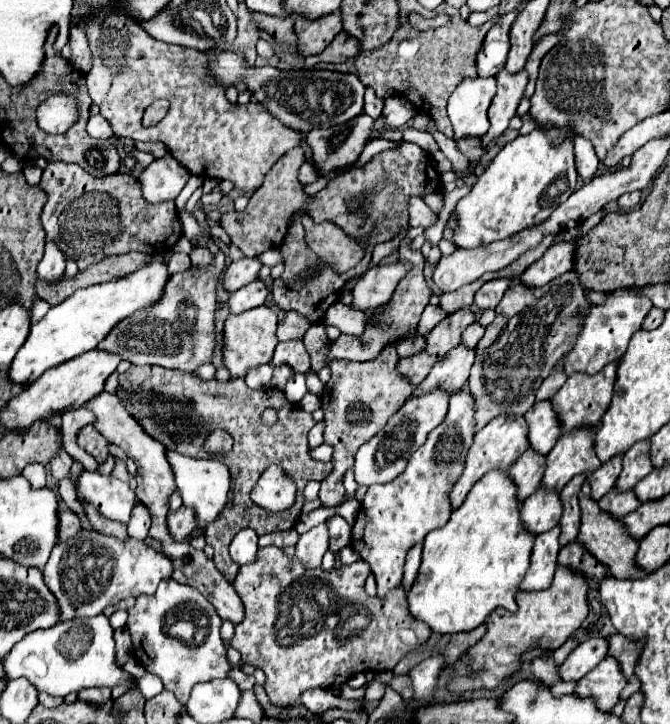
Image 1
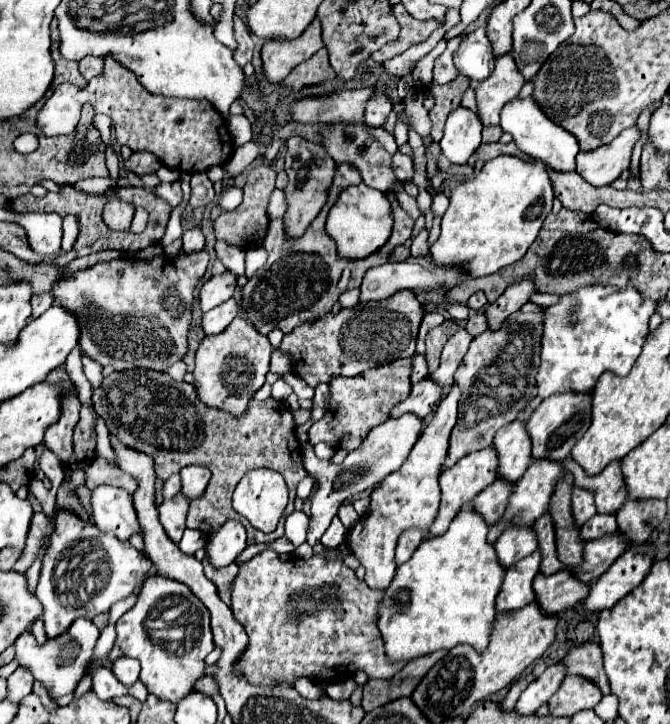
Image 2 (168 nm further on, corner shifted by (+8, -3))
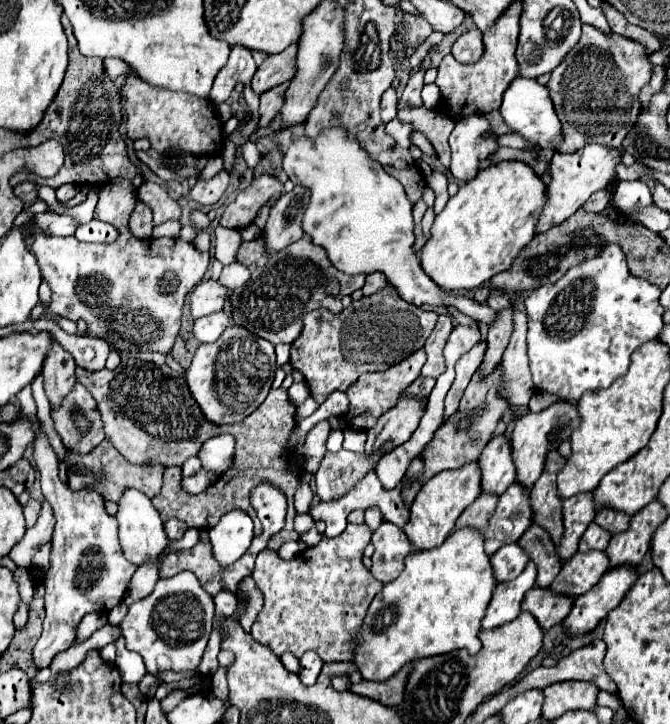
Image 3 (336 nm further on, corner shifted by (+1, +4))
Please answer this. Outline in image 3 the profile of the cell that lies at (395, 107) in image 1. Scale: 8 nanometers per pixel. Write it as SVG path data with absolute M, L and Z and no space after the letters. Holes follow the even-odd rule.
M413 130L411 134L413 134L413 136L411 136L411 142L413 142L415 146L419 146L421 152L425 152L425 154L429 154L429 156L435 156L435 150L433 150L433 146L429 144L429 140L425 138L425 134L421 134L419 130Z

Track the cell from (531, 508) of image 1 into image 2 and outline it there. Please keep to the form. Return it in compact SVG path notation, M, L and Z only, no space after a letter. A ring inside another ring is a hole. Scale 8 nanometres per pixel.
M532 527L506 529L494 545L502 567L512 567L514 563L524 559L526 555L534 553L536 547L538 547L538 541L536 541Z

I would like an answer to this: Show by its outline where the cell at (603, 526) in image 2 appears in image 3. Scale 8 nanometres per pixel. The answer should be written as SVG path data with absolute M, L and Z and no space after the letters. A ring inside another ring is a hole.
M591 522L589 528L585 530L585 534L579 540L579 552L587 552L587 550L605 550L607 542L609 542L611 534L609 530L601 528L599 524Z

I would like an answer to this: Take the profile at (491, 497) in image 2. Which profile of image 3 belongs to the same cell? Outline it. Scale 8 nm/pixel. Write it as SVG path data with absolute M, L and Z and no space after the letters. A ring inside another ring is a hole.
M483 492L481 496L477 496L477 500L465 508L465 512L457 518L457 526L455 528L465 528L465 526L473 526L477 530L485 528L485 524L489 522L489 518L493 516L495 508L497 508L497 500L499 496Z

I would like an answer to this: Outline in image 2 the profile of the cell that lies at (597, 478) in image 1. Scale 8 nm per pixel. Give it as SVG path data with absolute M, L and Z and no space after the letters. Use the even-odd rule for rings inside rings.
M574 487L574 491L572 491L572 515L574 515L576 527L582 527L594 513L596 513L596 507L594 507L592 493L588 493L586 489Z

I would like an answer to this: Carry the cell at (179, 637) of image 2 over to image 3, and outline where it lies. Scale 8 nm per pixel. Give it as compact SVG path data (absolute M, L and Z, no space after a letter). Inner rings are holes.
M179 572L171 578L159 578L155 590L147 598L129 606L129 612L119 628L127 642L127 650L143 656L147 672L193 672L197 670L207 646L213 612L213 598L201 588L197 576L193 572Z

